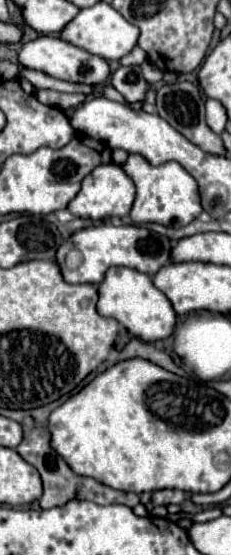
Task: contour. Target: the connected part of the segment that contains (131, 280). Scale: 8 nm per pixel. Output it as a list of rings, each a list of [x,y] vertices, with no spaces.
[[[110,267],[106,271],[104,281],[100,283],[100,299],[98,299],[98,313],[104,317],[112,317],[120,321],[134,337],[154,343],[166,339],[176,325],[176,311],[168,297],[154,287],[152,277],[128,267]]]

